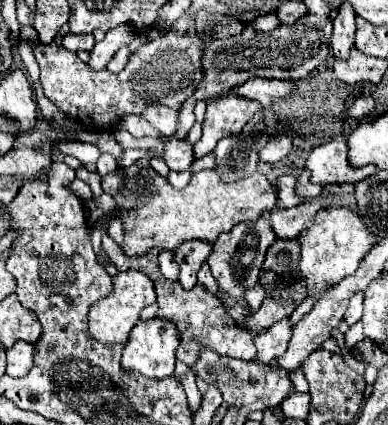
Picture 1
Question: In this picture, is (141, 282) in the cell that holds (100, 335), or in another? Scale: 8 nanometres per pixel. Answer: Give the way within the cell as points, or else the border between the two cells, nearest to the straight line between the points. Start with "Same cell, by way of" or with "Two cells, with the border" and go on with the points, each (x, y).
Same cell, by way of (134, 312)

